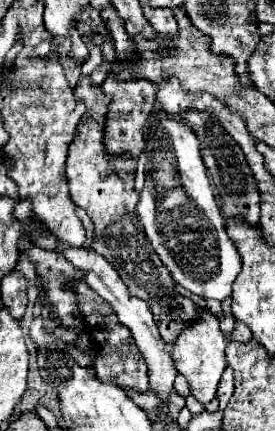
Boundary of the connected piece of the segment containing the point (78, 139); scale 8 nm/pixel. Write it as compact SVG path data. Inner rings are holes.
M80 77L74 95L84 101L88 111L84 113L78 125L78 133L68 147L66 175L70 181L70 197L76 205L86 209L86 213L92 217L96 225L94 245L92 245L94 251L98 255L104 255L104 259L108 259L116 267L122 281L128 283L132 295L148 301L150 311L160 321L158 323L160 335L166 341L174 341L186 327L196 323L204 307L198 307L196 303L192 303L188 297L182 297L180 293L168 293L168 289L176 289L174 279L168 273L168 269L160 263L156 251L152 251L152 245L148 243L144 235L144 227L136 215L136 205L138 205L138 195L134 193L136 159L130 157L108 159L104 155L102 133L104 133L104 115L110 103L108 95L104 95L100 87L92 87L88 77Z

